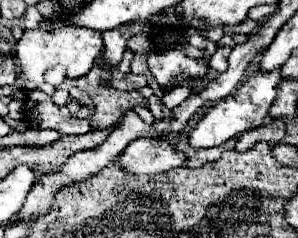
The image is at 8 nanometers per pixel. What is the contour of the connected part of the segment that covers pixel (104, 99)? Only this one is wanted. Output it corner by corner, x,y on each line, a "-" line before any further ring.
102,56
96,62
96,66
82,78
75,80
66,78
60,89
69,91
72,87
82,88
90,94
94,102
94,116
92,116
92,128
104,130
110,126
116,126
118,120
128,110
134,110
136,106
146,106
146,98
138,90
118,90
110,84
112,68
102,68

